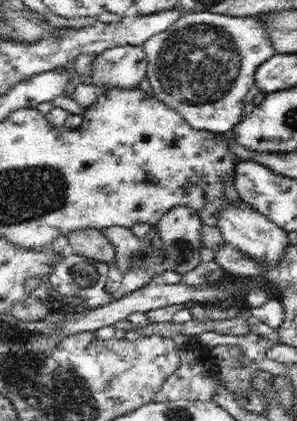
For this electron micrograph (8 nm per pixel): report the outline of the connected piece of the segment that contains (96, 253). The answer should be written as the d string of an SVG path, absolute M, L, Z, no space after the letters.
M91 228L78 230L68 238L72 252L75 255L94 259L110 265L115 262L115 247L102 229Z

